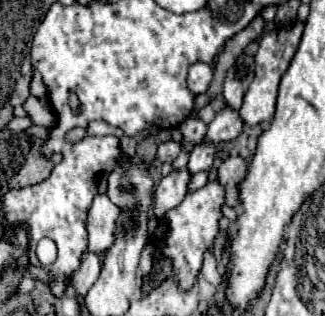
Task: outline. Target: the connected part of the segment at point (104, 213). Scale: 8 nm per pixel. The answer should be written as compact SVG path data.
M97 196L93 200L93 206L91 206L89 218L87 218L91 252L101 254L113 246L119 216L121 216L119 206L115 206L107 196Z

